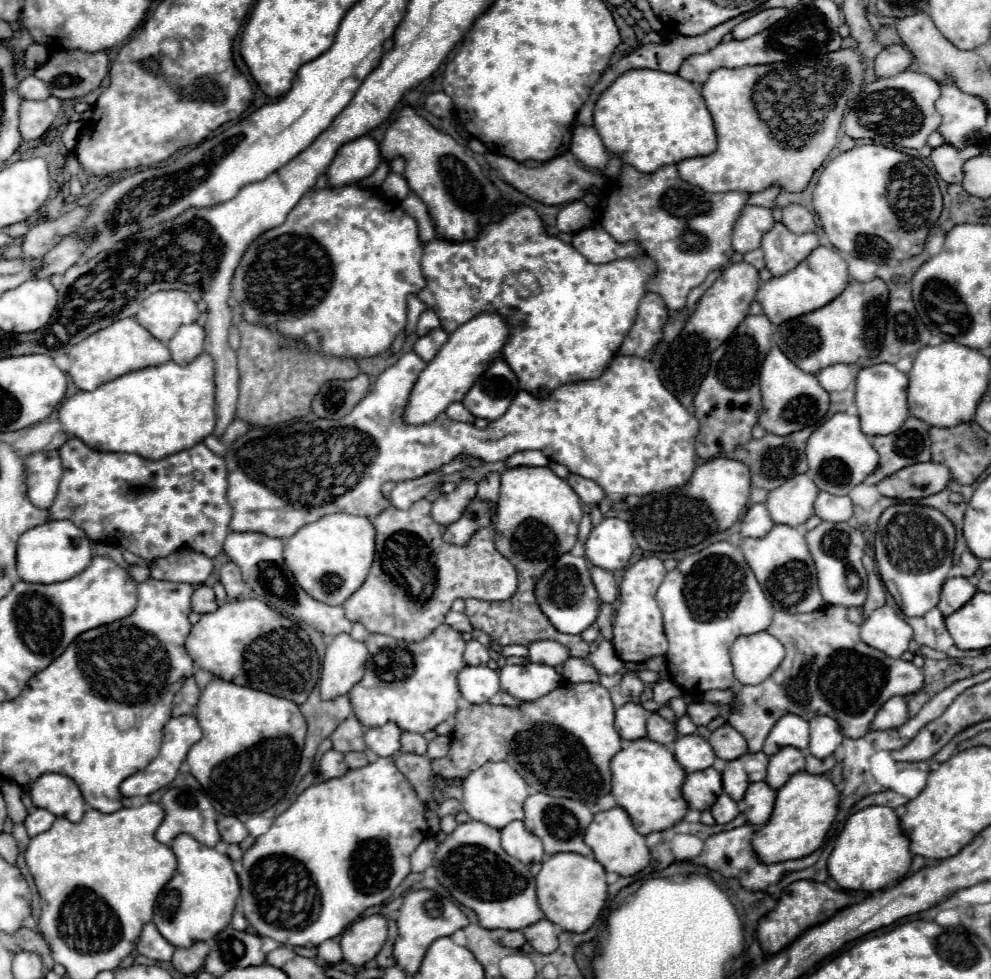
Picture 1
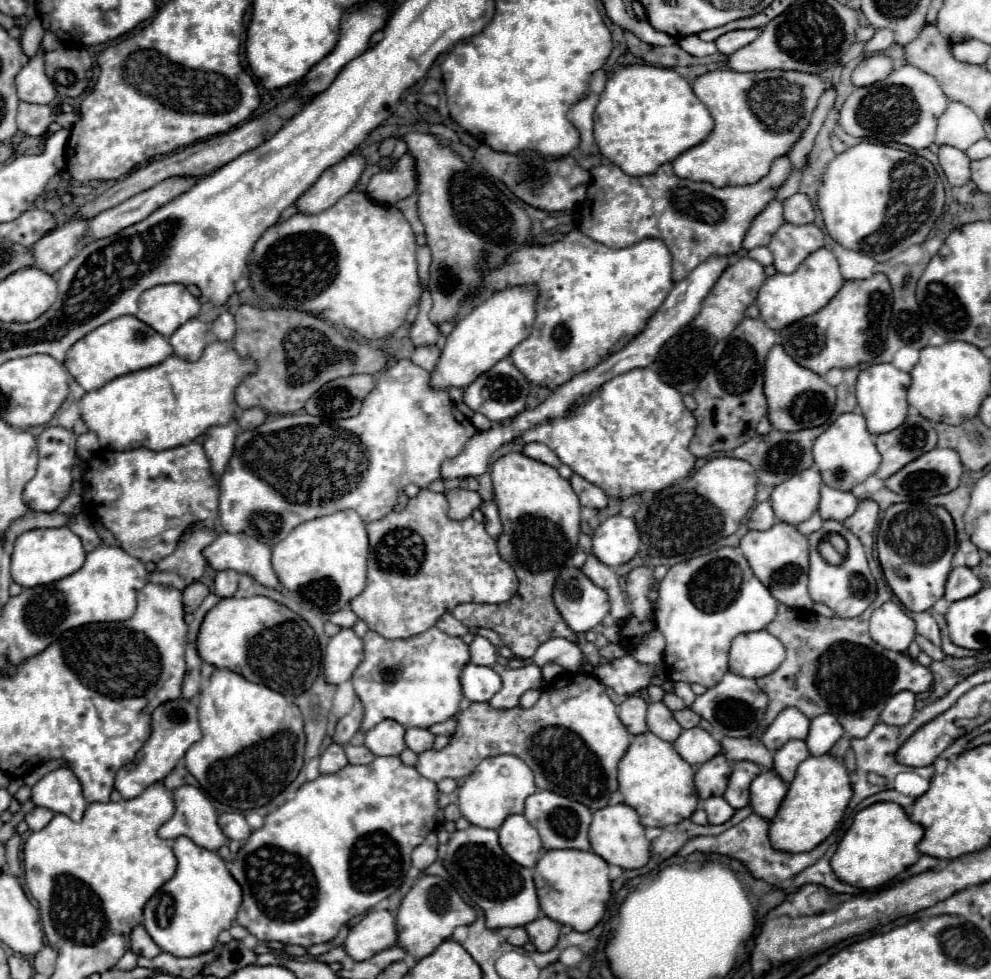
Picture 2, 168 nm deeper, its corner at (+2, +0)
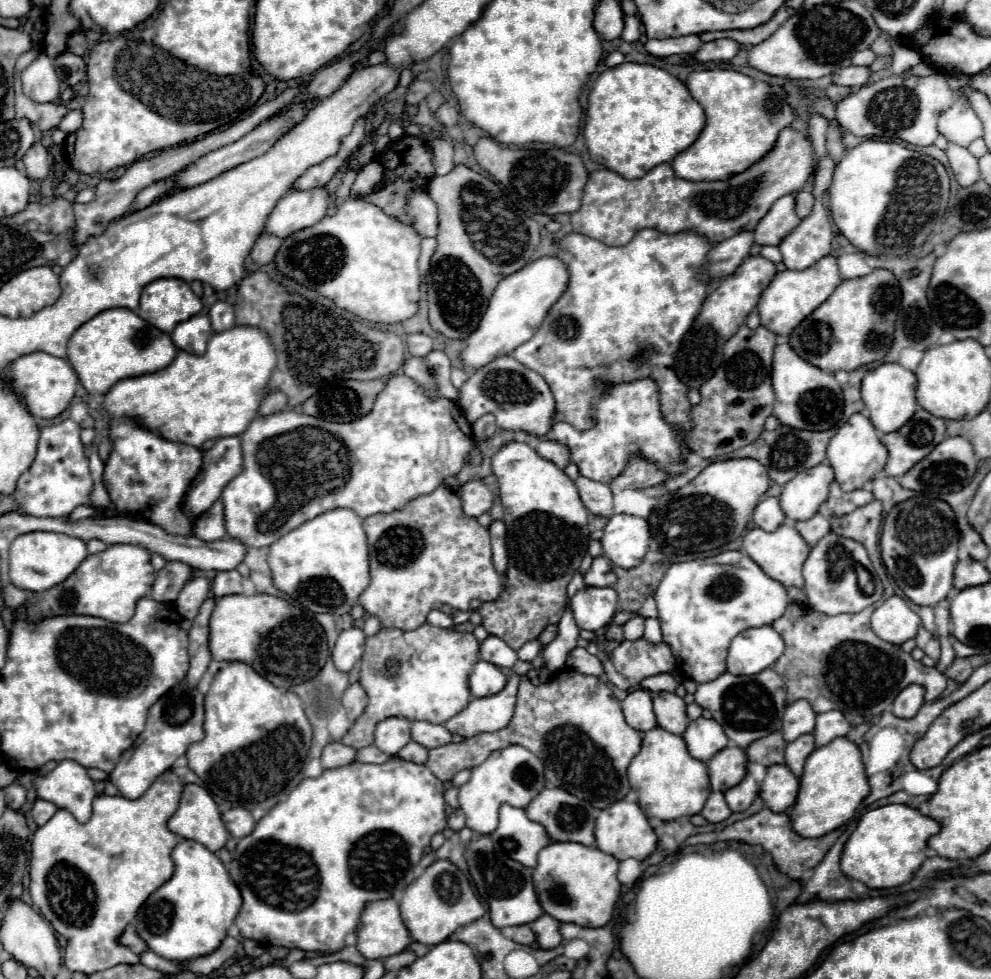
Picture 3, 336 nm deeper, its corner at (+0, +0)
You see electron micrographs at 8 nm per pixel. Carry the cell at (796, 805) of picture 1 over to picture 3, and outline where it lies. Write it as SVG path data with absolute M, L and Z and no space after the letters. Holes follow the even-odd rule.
M840 736L826 746L816 748L812 756L808 756L808 764L804 766L804 774L800 778L800 792L796 804L788 810L792 818L792 826L800 836L824 836L836 828L840 828L846 820L850 820L858 808L858 804L870 794L868 776L864 770L862 754L856 742Z

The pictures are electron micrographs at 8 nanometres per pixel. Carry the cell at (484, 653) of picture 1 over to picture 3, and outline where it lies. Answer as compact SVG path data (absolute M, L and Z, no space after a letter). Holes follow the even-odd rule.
M488 636L480 644L480 658L490 664L496 664L500 668L510 668L518 660L516 652L504 640L500 640L496 636Z

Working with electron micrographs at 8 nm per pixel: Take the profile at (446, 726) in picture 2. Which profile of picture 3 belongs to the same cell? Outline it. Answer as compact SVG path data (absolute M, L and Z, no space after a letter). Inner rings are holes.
M516 674L510 676L502 692L486 698L474 698L466 710L450 718L444 726L452 734L460 734L464 738L470 738L482 732L496 732L504 728L514 714L518 684L520 684L520 676Z

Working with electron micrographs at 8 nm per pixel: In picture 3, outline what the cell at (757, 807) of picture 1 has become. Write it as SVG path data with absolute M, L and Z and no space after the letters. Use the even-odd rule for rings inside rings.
M774 764L760 786L760 798L772 812L786 812L794 806L798 796L800 780L792 776L786 764Z

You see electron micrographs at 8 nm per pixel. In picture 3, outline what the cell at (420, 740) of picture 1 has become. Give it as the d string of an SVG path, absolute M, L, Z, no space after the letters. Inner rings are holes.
M412 722L412 740L426 748L438 748L448 744L452 740L452 734L442 724Z

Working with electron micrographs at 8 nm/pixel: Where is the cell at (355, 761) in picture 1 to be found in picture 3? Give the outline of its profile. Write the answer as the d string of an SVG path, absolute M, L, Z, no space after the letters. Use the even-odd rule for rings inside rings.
M364 746L364 748L360 748L358 754L356 754L356 760L358 760L358 762L374 762L374 764L388 762L390 758L392 758L390 754L380 752L376 746Z

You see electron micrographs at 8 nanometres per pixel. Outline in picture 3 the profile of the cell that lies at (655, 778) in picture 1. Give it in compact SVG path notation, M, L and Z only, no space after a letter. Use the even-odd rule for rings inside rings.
M660 726L644 734L642 750L628 766L628 780L646 816L660 820L678 820L680 816L698 814L710 794L706 764L690 756L682 736L674 736Z

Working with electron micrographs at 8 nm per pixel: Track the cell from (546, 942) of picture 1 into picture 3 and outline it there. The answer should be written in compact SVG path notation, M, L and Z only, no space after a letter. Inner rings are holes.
M542 914L538 920L534 920L530 924L530 928L536 934L536 942L540 944L540 948L556 948L562 942L562 934L560 934L560 922L554 920L548 914Z

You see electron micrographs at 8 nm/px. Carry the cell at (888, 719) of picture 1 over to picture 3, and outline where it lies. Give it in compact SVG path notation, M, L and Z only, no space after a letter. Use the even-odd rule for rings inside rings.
M910 684L906 686L894 700L894 706L892 706L892 712L898 716L898 718L912 718L916 716L916 712L920 710L920 706L924 704L924 686L920 684Z

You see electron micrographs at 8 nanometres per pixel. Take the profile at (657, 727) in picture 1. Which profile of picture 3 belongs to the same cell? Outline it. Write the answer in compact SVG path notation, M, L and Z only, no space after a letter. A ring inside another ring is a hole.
M660 692L654 698L654 714L658 718L658 726L672 734L682 734L690 724L686 716L686 702L674 692Z

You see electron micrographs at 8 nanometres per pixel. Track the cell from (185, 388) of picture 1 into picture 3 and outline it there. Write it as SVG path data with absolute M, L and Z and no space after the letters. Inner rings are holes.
M234 326L224 332L214 332L212 340L208 340L208 350L204 356L178 352L174 362L158 372L120 380L106 394L104 408L110 418L130 416L138 420L142 426L160 432L168 440L202 448L206 440L216 440L220 436L240 436L248 428L248 424L256 418L264 396L268 394L268 380L274 368L276 368L276 348L270 336L262 328Z

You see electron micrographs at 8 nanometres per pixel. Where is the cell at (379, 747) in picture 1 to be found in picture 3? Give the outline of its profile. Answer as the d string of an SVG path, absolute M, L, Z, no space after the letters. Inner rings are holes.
M386 718L374 730L374 738L376 738L374 744L382 752L396 756L398 750L412 740L410 728L412 728L412 722L406 718Z

